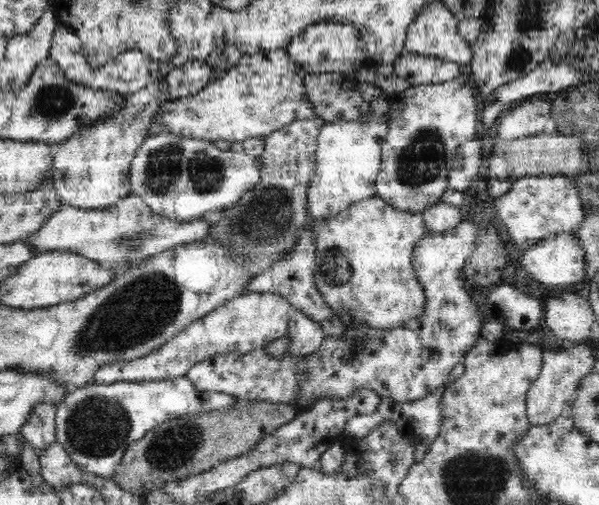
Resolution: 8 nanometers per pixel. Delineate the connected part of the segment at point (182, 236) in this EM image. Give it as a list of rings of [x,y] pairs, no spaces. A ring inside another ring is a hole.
[[[133,193],[103,209],[92,210],[61,204],[56,210],[57,213],[53,213],[47,223],[43,223],[39,230],[23,239],[32,251],[70,251],[96,261],[101,269],[112,269],[119,273],[141,266],[150,256],[181,243],[203,241],[211,231],[211,225],[207,221],[187,223],[158,215],[143,198]]]

